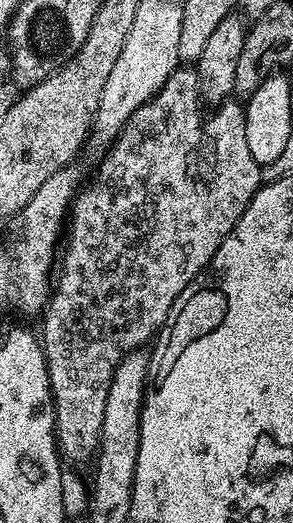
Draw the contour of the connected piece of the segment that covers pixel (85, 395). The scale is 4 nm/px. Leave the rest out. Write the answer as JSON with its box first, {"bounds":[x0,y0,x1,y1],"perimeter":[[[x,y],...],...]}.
{"bounds":[40,68,264,463],"perimeter":[[[179,68],[168,76],[164,88],[152,96],[122,125],[122,131],[110,145],[110,149],[101,155],[102,163],[90,182],[90,187],[79,189],[70,207],[68,215],[68,229],[64,234],[64,249],[60,254],[60,261],[56,266],[56,277],[52,282],[52,289],[45,310],[40,315],[42,330],[40,329],[40,341],[42,349],[46,351],[46,367],[50,377],[50,390],[54,393],[54,421],[53,429],[56,431],[56,441],[61,455],[72,462],[89,463],[98,453],[102,440],[102,425],[104,424],[104,403],[108,400],[108,384],[112,384],[112,376],[124,360],[126,354],[145,347],[161,330],[166,323],[168,312],[174,301],[188,288],[193,278],[198,276],[211,262],[212,256],[219,250],[223,240],[234,230],[235,224],[239,222],[240,216],[255,193],[262,185],[264,172],[262,167],[254,160],[246,139],[245,109],[241,103],[236,104],[234,100],[223,101],[217,110],[208,120],[206,126],[202,127],[202,89],[198,86],[198,71],[194,68]]]}

